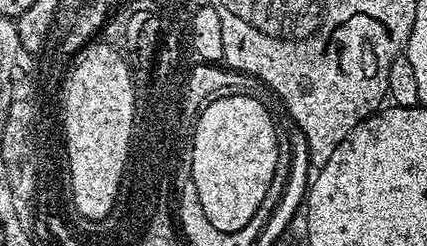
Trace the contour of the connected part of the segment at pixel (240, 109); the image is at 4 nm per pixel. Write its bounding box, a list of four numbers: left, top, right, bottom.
[193,96,277,230]

